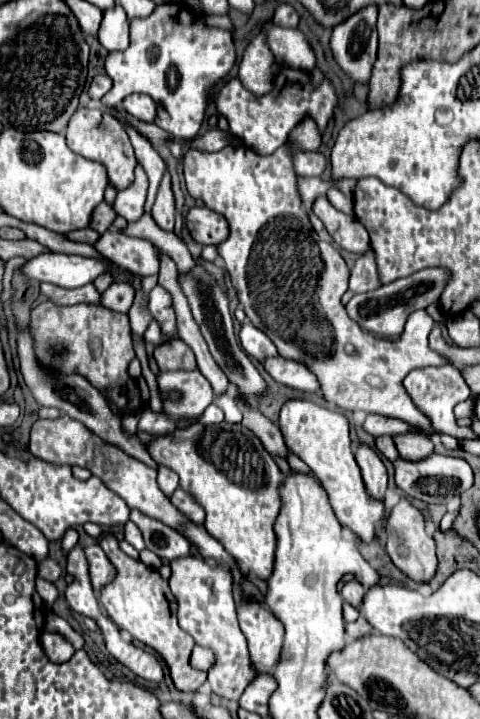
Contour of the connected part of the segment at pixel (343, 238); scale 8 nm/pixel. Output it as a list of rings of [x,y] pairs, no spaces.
[[[318,197],[312,203],[314,215],[324,223],[330,239],[338,243],[342,249],[363,254],[370,248],[370,237],[366,228],[356,221],[354,216],[344,215],[336,211],[326,197]]]

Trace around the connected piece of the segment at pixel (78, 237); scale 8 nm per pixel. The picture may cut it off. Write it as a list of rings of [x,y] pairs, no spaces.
[[[86,227],[86,229],[72,231],[72,233],[64,235],[64,237],[66,237],[66,239],[70,239],[70,241],[78,241],[78,243],[90,243],[90,245],[92,245],[94,241],[98,241],[98,237],[100,237],[100,235],[98,235],[94,229],[90,231],[90,229]]]

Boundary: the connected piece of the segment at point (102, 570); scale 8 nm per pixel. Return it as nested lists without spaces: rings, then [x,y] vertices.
[[[98,543],[86,547],[86,557],[88,557],[88,563],[90,563],[92,587],[94,587],[96,593],[100,593],[100,589],[114,579],[116,569],[112,567],[112,563],[108,561],[108,557],[104,555],[104,551],[100,549]]]

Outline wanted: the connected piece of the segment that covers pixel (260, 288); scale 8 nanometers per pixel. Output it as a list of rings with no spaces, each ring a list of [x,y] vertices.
[[[302,121],[288,137],[288,145],[282,145],[272,155],[258,155],[254,151],[238,151],[234,147],[226,147],[218,153],[202,153],[188,151],[184,155],[184,177],[186,189],[192,197],[204,201],[204,205],[228,221],[230,237],[218,245],[218,255],[224,259],[224,267],[230,273],[232,285],[238,291],[238,299],[244,307],[246,317],[264,331],[278,353],[286,359],[302,361],[320,383],[322,397],[344,411],[366,411],[378,413],[394,419],[402,419],[408,425],[414,425],[424,435],[436,435],[438,431],[432,427],[430,419],[424,413],[418,413],[416,405],[410,401],[402,379],[416,367],[442,367],[450,361],[432,351],[428,347],[428,333],[434,327],[434,319],[424,311],[414,311],[412,321],[406,323],[404,333],[398,339],[378,339],[376,335],[362,331],[356,321],[352,321],[346,309],[340,303],[340,297],[348,289],[348,267],[332,243],[316,239],[316,233],[310,225],[308,213],[304,211],[296,173],[292,165],[294,151],[316,151],[320,147],[320,133],[314,127],[314,121]]]

